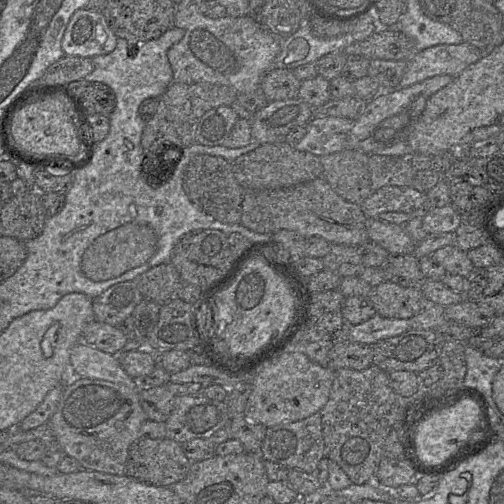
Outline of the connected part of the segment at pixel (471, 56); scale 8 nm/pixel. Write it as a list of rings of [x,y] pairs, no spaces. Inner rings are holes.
[[[465,42],[437,44],[419,50],[407,60],[407,68],[399,87],[407,87],[441,74],[457,76],[484,53]]]

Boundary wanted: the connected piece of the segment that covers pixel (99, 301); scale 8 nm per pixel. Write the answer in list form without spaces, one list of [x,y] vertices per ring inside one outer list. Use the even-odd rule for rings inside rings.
[[[126,281],[110,287],[92,300],[95,320],[119,326],[132,315],[143,296],[134,281]]]

